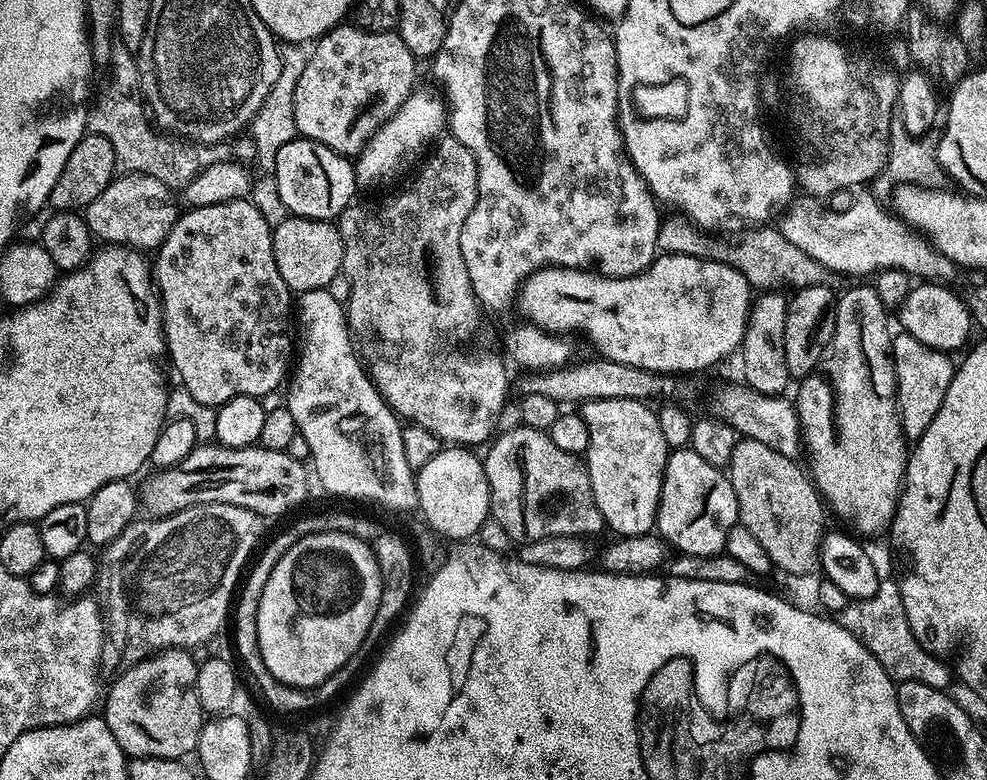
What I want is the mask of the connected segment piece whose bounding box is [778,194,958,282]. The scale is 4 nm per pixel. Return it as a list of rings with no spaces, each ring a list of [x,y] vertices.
[[[807,194],[797,195],[779,213],[778,227],[792,245],[822,262],[822,266],[834,274],[842,272],[846,276],[868,278],[882,268],[897,268],[924,282],[948,282],[958,272],[953,260],[946,258],[946,254],[929,244],[925,237],[909,228],[889,209],[888,213],[880,208],[874,197],[860,196],[841,212],[824,204],[827,203],[823,199]]]

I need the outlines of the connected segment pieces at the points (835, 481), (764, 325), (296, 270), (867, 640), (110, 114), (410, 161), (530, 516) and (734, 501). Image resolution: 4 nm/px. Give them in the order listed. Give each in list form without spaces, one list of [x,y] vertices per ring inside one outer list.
[[[871,283],[857,284],[860,284],[857,288],[848,288],[837,295],[834,334],[816,369],[799,381],[800,389],[794,395],[794,403],[800,419],[802,448],[806,456],[808,452],[807,467],[820,499],[830,509],[831,515],[833,512],[842,523],[849,524],[844,526],[864,537],[889,531],[892,516],[896,513],[896,501],[902,491],[904,473],[908,471],[910,444],[904,439],[900,408],[896,404],[893,333],[888,332],[890,312]]]
[[[768,290],[753,299],[748,309],[748,325],[738,349],[740,364],[744,367],[743,383],[767,396],[779,396],[790,383],[786,366],[786,314],[787,295],[776,290]]]
[[[288,214],[280,224],[273,227],[272,245],[278,274],[282,274],[282,282],[286,282],[293,293],[327,289],[330,278],[341,275],[344,251],[340,229],[333,221],[311,220],[305,216]]]
[[[881,579],[878,590],[874,590],[870,598],[849,600],[838,614],[838,622],[846,630],[850,630],[850,634],[854,634],[854,638],[858,638],[858,642],[862,642],[862,646],[866,646],[870,654],[874,654],[874,658],[878,658],[878,662],[887,670],[893,681],[922,682],[931,688],[949,687],[949,665],[947,668],[944,665],[947,663],[941,657],[932,655],[921,646],[918,638],[914,638],[910,622],[906,622],[906,606],[902,602],[900,586],[895,579]]]
[[[119,42],[111,45],[112,81],[109,82],[108,89],[97,98],[96,105],[95,100],[91,105],[87,131],[106,138],[106,142],[114,146],[117,165],[124,172],[141,172],[158,178],[158,182],[168,185],[173,190],[183,189],[212,163],[229,159],[230,152],[224,149],[223,143],[198,144],[157,130],[142,99],[136,61],[133,49]]]
[[[423,86],[417,87],[406,98],[406,102],[398,106],[396,113],[365,142],[364,148],[355,157],[357,189],[380,188],[383,184],[394,183],[399,176],[406,175],[408,171],[411,173],[421,163],[429,145],[445,131],[445,128],[445,97],[439,91],[436,93]]]
[[[515,427],[500,437],[497,435],[491,441],[488,456],[483,457],[492,499],[491,519],[500,523],[501,530],[510,539],[524,544],[555,536],[592,538],[595,532],[605,531],[604,519],[594,502],[587,463],[554,446],[547,432]]]
[[[690,446],[669,451],[656,511],[655,531],[677,553],[685,556],[721,555],[726,534],[730,534],[739,518],[738,498],[725,469],[710,466],[710,462],[706,462],[706,458],[701,458]]]

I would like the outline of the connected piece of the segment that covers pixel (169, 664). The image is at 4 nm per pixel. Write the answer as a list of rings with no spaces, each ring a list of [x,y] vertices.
[[[166,648],[117,675],[121,676],[113,682],[104,700],[102,715],[125,757],[184,760],[195,753],[206,713],[198,702],[198,660],[192,656],[195,655],[191,651],[182,648]]]

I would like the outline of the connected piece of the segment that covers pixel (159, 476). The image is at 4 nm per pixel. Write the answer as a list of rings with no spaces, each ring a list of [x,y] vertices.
[[[219,442],[201,443],[172,468],[153,471],[141,487],[138,500],[145,513],[153,517],[173,516],[195,504],[229,504],[242,506],[261,518],[280,516],[296,508],[308,496],[310,472],[288,452],[251,448],[226,448]]]

